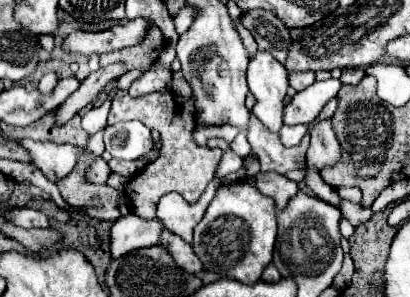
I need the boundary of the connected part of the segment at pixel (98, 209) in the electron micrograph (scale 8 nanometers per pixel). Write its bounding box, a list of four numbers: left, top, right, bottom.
[58,154,122,222]

